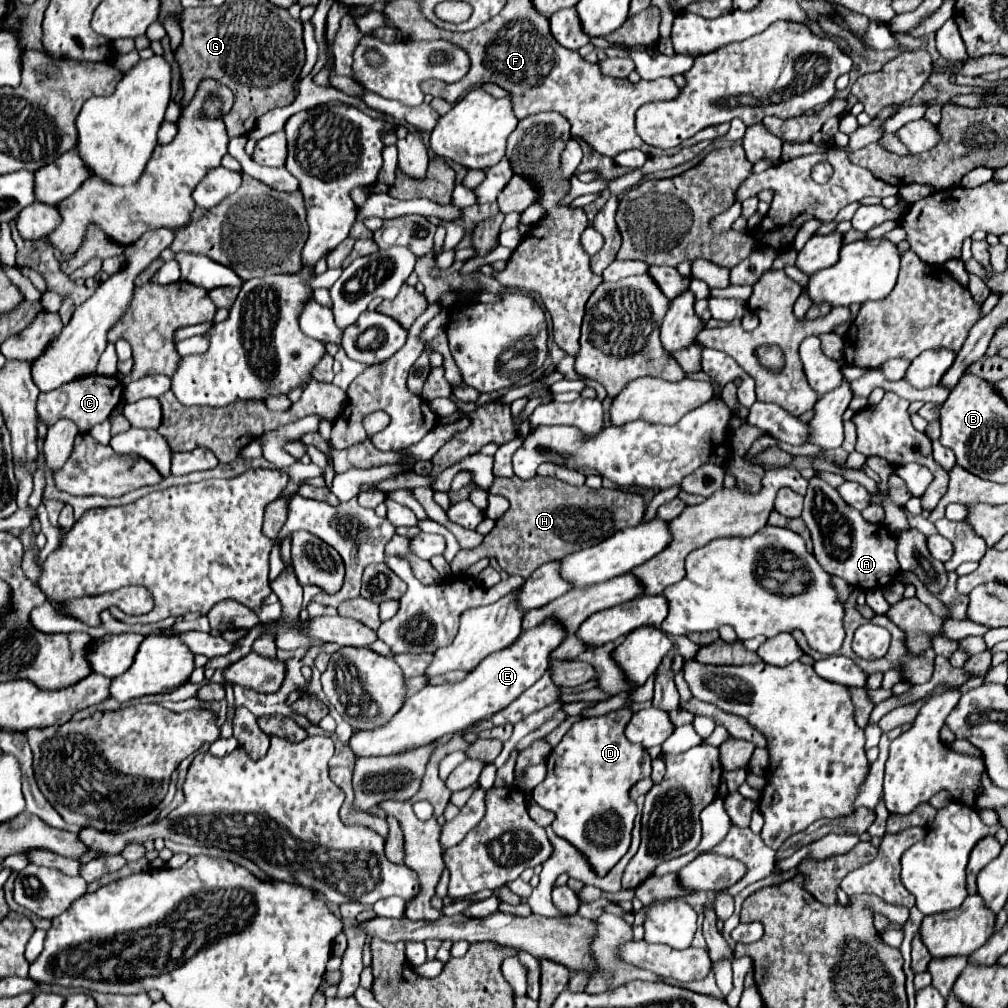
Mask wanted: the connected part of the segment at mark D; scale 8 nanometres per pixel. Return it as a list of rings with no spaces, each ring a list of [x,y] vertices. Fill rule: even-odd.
[[[621,708],[573,724],[547,758],[547,778],[533,790],[533,800],[557,816],[551,824],[553,830],[579,848],[599,876],[607,874],[627,852],[637,816],[637,806],[629,798],[629,790],[641,778],[651,776],[647,750],[629,742],[623,734],[631,716],[629,708]]]

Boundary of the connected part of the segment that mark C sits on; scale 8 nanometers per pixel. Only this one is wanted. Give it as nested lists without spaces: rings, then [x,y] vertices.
[[[91,374],[79,380],[71,380],[67,384],[63,384],[61,388],[55,388],[51,392],[43,392],[39,394],[37,400],[37,412],[39,412],[39,422],[43,422],[45,426],[53,426],[57,420],[71,420],[77,424],[79,432],[85,434],[89,432],[95,424],[105,422],[113,408],[119,404],[123,394],[123,384],[117,380],[117,376],[99,376],[99,374]]]

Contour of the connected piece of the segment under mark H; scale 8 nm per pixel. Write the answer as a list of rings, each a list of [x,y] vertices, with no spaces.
[[[535,476],[531,480],[511,478],[495,478],[489,494],[499,494],[509,500],[509,510],[495,522],[495,528],[487,534],[481,546],[473,550],[459,550],[459,554],[451,562],[453,574],[465,572],[479,558],[497,558],[501,570],[507,574],[515,574],[521,578],[531,576],[541,564],[561,560],[567,552],[575,552],[579,548],[595,546],[615,532],[637,526],[643,520],[643,498],[629,496],[621,490],[591,490],[587,486],[575,488],[557,478]]]

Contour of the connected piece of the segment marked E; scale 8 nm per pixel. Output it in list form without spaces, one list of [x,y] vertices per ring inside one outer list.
[[[547,620],[543,622],[543,626],[523,632],[509,648],[487,656],[475,670],[469,672],[465,680],[441,686],[427,684],[421,692],[405,700],[403,708],[387,724],[373,730],[357,730],[349,738],[347,746],[357,758],[393,756],[419,746],[427,746],[445,734],[487,720],[495,712],[509,706],[543,676],[543,672],[549,668],[549,654],[561,644],[563,638],[563,628],[557,622]]]

